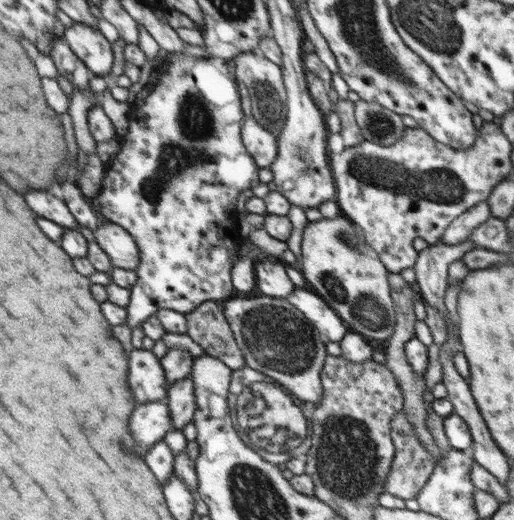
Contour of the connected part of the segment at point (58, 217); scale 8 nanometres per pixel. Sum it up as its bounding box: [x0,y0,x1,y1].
[26,191,95,242]

